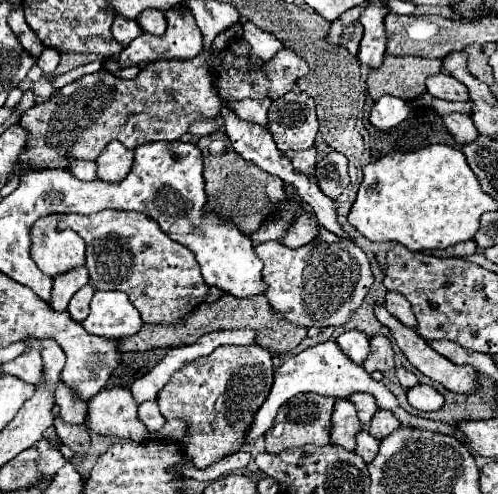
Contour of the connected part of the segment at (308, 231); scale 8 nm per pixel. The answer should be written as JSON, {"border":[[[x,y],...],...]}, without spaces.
{"border":[[[301,211],[299,217],[297,217],[297,221],[293,223],[293,227],[287,231],[283,243],[285,243],[287,247],[291,247],[291,249],[303,247],[303,245],[307,245],[309,241],[313,241],[313,239],[317,237],[317,229],[319,229],[319,227],[321,227],[321,225],[317,223],[317,217],[315,217],[313,213]]]}

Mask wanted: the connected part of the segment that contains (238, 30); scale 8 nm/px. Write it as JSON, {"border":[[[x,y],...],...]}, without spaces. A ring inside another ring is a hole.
{"border":[[[240,23],[222,31],[213,41],[213,47],[209,52],[199,53],[195,59],[189,61],[155,61],[149,63],[149,67],[143,67],[135,79],[121,79],[115,77],[113,73],[99,69],[97,73],[83,75],[81,79],[61,87],[55,95],[51,95],[47,101],[35,103],[29,111],[23,113],[21,117],[21,127],[29,133],[27,147],[19,155],[17,165],[21,167],[19,171],[39,171],[39,169],[69,169],[69,157],[81,159],[81,161],[95,161],[99,153],[105,149],[107,143],[113,139],[121,141],[127,149],[135,149],[143,143],[151,141],[177,141],[181,135],[187,133],[189,125],[197,119],[215,119],[223,103],[217,97],[213,83],[211,83],[211,69],[207,65],[207,57],[212,52],[219,53],[225,48],[229,40],[241,38],[243,28]]]}

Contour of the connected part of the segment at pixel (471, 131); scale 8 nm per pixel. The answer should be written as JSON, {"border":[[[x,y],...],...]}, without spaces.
{"border":[[[449,113],[447,117],[443,117],[443,123],[453,133],[453,137],[457,139],[459,145],[471,143],[471,141],[477,139],[475,135],[479,135],[479,131],[475,129],[469,113],[465,113],[465,115],[463,113]]]}

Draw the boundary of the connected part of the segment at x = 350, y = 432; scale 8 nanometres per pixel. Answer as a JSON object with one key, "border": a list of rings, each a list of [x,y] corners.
{"border":[[[337,399],[331,417],[331,443],[347,451],[355,451],[355,435],[361,431],[361,421],[349,399]]]}

